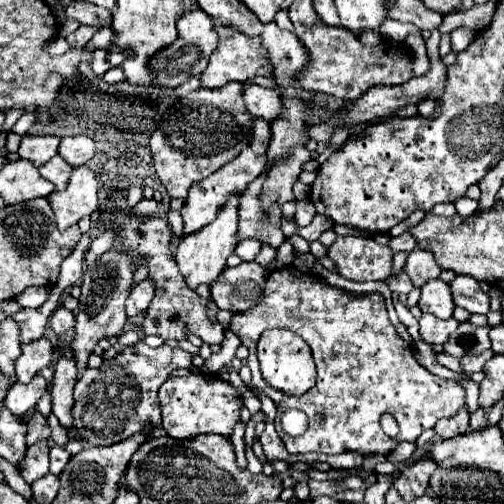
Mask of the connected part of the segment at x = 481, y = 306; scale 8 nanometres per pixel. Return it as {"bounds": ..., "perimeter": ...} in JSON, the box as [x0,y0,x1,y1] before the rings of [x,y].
{"bounds":[451,275,489,313],"perimeter":[[[457,275],[451,283],[453,303],[457,307],[467,309],[469,313],[487,313],[489,311],[489,295],[481,291],[481,285],[469,275]]]}

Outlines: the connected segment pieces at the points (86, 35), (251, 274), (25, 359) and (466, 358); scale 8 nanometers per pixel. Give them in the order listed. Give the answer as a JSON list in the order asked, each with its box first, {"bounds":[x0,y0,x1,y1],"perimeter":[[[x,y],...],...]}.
[{"bounds":[69,25,99,47],"perimeter":[[[81,25],[71,37],[69,37],[69,41],[71,41],[71,45],[73,47],[83,47],[95,33],[99,31],[99,27],[89,27],[89,25]]]},{"bounds":[209,261,269,313],"perimeter":[[[255,261],[241,263],[239,267],[227,267],[219,279],[209,285],[213,303],[219,309],[229,309],[235,313],[255,307],[263,297],[267,273],[269,271],[259,267]]]},{"bounds":[17,337,53,383],"perimeter":[[[41,337],[31,343],[21,345],[21,357],[17,359],[17,379],[21,383],[29,383],[39,369],[49,367],[53,359],[53,345]]]},{"bounds":[461,349,493,375],"perimeter":[[[491,349],[483,351],[481,355],[463,355],[463,359],[461,359],[461,365],[463,365],[465,373],[469,375],[469,373],[475,373],[475,371],[483,369],[483,363],[485,363],[485,361],[487,361],[491,355],[493,355],[493,351],[491,351]]]}]

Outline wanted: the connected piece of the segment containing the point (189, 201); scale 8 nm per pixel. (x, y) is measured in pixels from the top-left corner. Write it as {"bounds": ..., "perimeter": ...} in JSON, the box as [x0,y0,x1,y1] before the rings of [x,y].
{"bounds":[181,119,271,237],"perimeter":[[[255,119],[255,127],[253,127],[253,141],[251,145],[239,155],[235,157],[231,163],[223,165],[223,169],[219,169],[217,173],[213,173],[211,177],[195,183],[191,189],[189,189],[189,195],[183,203],[183,209],[181,209],[181,217],[183,217],[183,237],[185,235],[191,235],[195,231],[199,231],[201,227],[205,227],[207,223],[211,223],[219,211],[219,207],[229,199],[231,193],[243,193],[247,183],[251,183],[255,177],[261,175],[263,171],[263,165],[265,165],[265,157],[267,157],[267,147],[269,147],[269,141],[271,141],[271,129],[269,129],[269,123],[265,123],[263,119]]]}

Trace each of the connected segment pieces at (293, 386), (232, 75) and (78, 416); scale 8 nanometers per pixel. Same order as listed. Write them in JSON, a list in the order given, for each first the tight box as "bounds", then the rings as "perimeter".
[{"bounds":[257,329,317,395],"perimeter":[[[287,329],[265,331],[263,339],[259,339],[259,345],[257,345],[257,357],[259,357],[263,379],[271,387],[283,391],[285,395],[303,395],[315,385],[317,371],[315,371],[315,363],[311,357],[311,349],[293,331],[287,331]]]},{"bounds":[201,25,273,89],"perimeter":[[[217,25],[219,33],[219,45],[213,51],[207,69],[201,73],[201,87],[205,89],[219,89],[231,81],[249,81],[257,75],[261,77],[273,77],[273,65],[269,61],[269,53],[263,49],[259,37],[245,37],[239,31],[231,31],[229,27]]]},{"bounds":[71,341,193,447],"perimeter":[[[139,341],[135,345],[119,349],[117,355],[109,361],[103,361],[99,369],[87,369],[75,385],[75,403],[71,409],[73,427],[77,429],[79,437],[83,437],[89,445],[99,447],[121,443],[149,423],[157,427],[161,423],[157,389],[169,377],[169,373],[179,367],[193,367],[191,353],[179,347],[173,349],[169,345],[151,349],[149,345]]]}]

